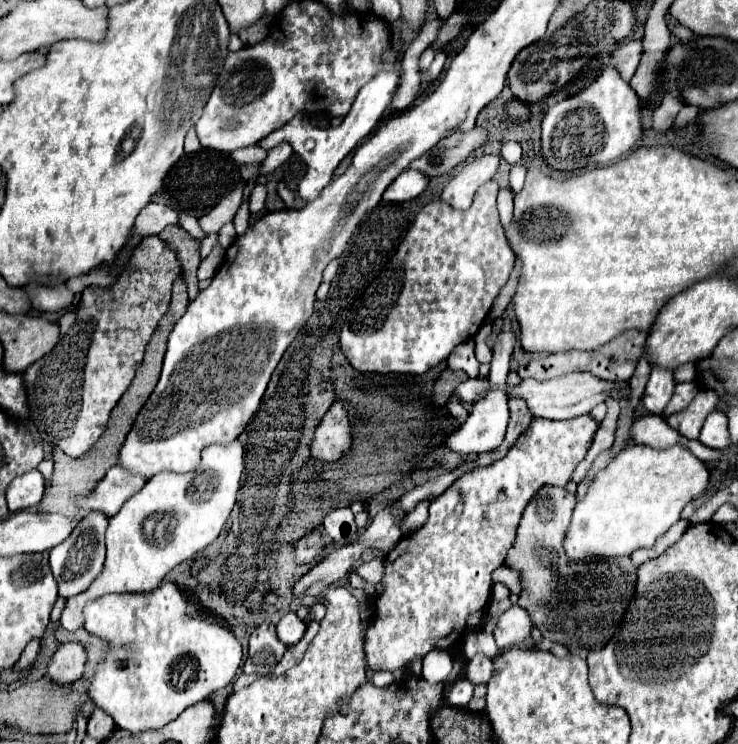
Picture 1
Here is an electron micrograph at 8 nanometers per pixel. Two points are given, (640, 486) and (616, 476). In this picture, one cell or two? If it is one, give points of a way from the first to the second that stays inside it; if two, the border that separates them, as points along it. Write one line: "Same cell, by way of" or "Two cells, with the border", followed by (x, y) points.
Same cell, by way of (628, 480)

